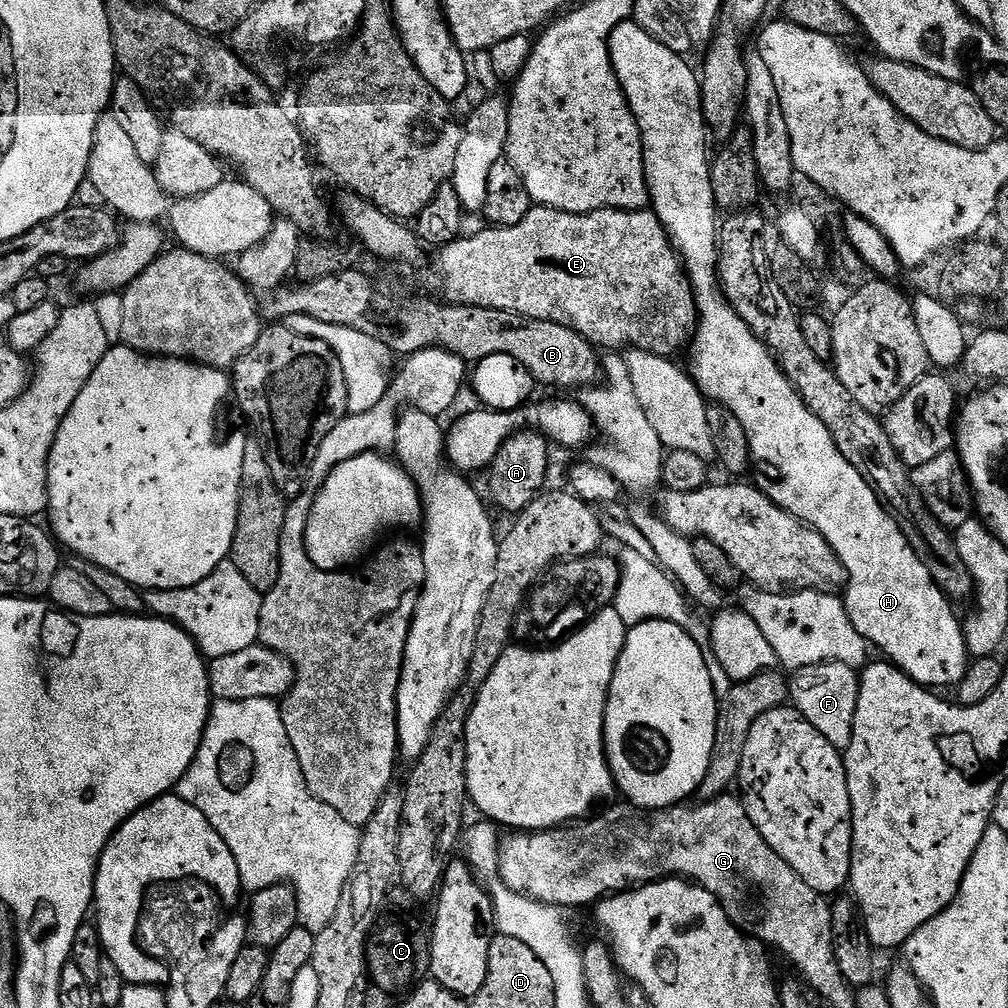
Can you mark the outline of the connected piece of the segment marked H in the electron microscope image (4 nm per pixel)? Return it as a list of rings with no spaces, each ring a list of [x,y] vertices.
[[[635,19],[623,20],[612,31],[608,39],[608,49],[610,50],[610,58],[612,59],[612,65],[616,71],[618,82],[622,86],[630,110],[640,127],[640,137],[644,143],[644,169],[648,175],[648,194],[651,211],[656,213],[656,217],[660,219],[662,226],[668,232],[668,237],[672,239],[672,245],[676,247],[681,260],[684,262],[684,270],[688,273],[688,278],[692,282],[692,290],[696,294],[698,323],[690,341],[693,360],[692,368],[690,367],[692,381],[700,387],[700,393],[711,401],[713,405],[729,408],[734,414],[734,418],[738,418],[738,422],[742,422],[742,430],[746,430],[746,438],[750,442],[755,471],[760,471],[756,476],[756,480],[754,479],[755,487],[759,488],[765,496],[769,496],[779,508],[786,510],[791,516],[798,518],[802,523],[809,524],[818,534],[822,534],[826,538],[826,542],[834,550],[834,554],[842,562],[846,577],[846,591],[843,593],[842,599],[846,610],[850,614],[850,622],[854,622],[854,630],[858,630],[858,634],[862,634],[862,638],[866,638],[873,649],[881,648],[888,655],[885,657],[895,664],[896,667],[901,668],[914,682],[924,685],[929,690],[944,690],[940,688],[948,687],[948,689],[951,689],[960,683],[970,663],[970,653],[964,638],[964,625],[961,617],[956,617],[956,612],[952,609],[954,607],[953,601],[945,596],[944,591],[934,582],[930,570],[926,570],[926,566],[920,560],[919,554],[912,549],[910,542],[906,542],[900,525],[884,509],[880,499],[876,497],[875,490],[868,485],[867,480],[862,478],[862,474],[858,474],[858,470],[854,470],[854,466],[850,466],[850,462],[846,462],[846,458],[842,458],[838,446],[834,446],[834,438],[830,438],[830,430],[826,430],[826,426],[822,426],[822,422],[818,422],[816,415],[806,406],[806,402],[798,394],[798,390],[786,378],[786,374],[780,369],[774,357],[772,357],[772,352],[769,348],[753,334],[750,326],[746,326],[746,322],[742,322],[742,318],[732,308],[731,304],[728,303],[728,299],[724,297],[724,289],[720,286],[718,275],[718,219],[716,220],[718,209],[716,207],[716,199],[714,198],[714,190],[712,189],[710,152],[708,156],[710,132],[704,122],[704,107],[700,97],[700,80],[697,73],[696,76],[692,73],[691,66],[684,61],[687,59],[681,53],[662,46],[662,42],[658,42],[658,38],[646,34],[646,30],[642,30],[642,26],[638,26]]]

